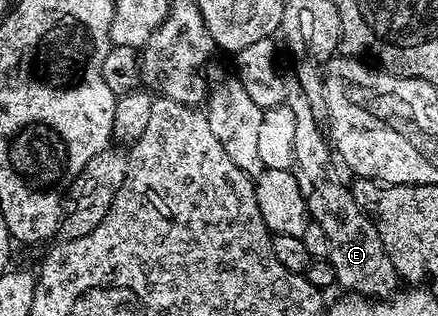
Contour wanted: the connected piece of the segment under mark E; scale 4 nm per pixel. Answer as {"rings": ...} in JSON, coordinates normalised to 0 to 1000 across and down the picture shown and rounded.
{"rings":[[[676,291],[664,301],[662,332],[671,354],[667,554],[680,570],[680,595],[694,623],[710,699],[724,703],[735,734],[744,734],[747,820],[763,848],[769,896],[795,915],[788,921],[824,943],[852,949],[893,943],[909,918],[904,905],[909,870],[872,772],[872,747],[863,747],[858,706],[808,633],[790,576],[785,589],[783,570],[767,554],[769,516],[763,509],[760,465],[735,421],[735,402],[717,380],[717,342],[708,342],[708,316],[699,316],[694,297]]]}

